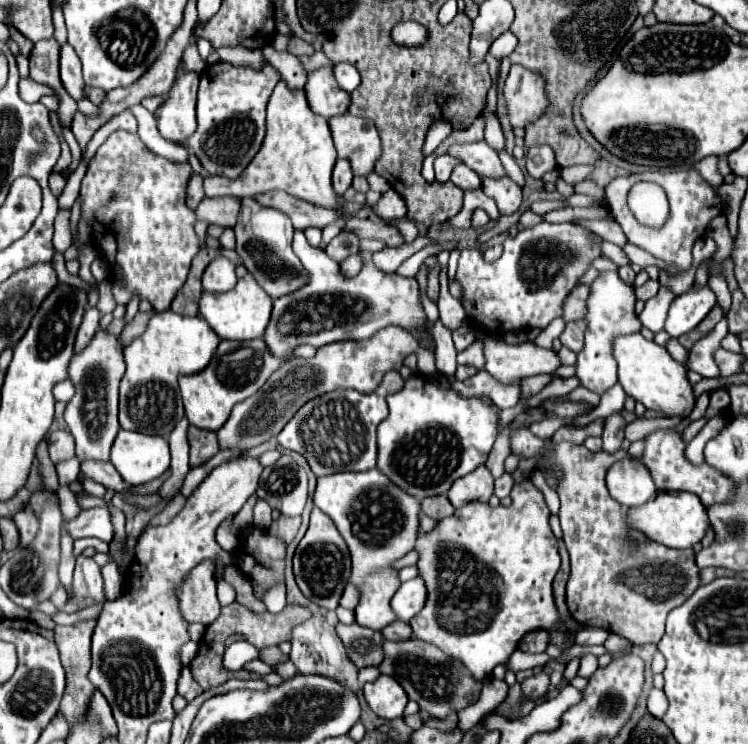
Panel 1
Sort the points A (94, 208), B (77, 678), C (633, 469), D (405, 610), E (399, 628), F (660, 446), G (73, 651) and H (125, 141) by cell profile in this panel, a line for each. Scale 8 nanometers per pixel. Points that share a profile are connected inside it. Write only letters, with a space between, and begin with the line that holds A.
A H
B G
C
D
E
F

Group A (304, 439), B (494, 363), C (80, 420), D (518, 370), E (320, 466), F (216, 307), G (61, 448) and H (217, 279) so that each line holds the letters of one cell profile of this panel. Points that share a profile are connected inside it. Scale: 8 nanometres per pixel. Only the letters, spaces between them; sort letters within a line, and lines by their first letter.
A E
B D
C
F
G
H

